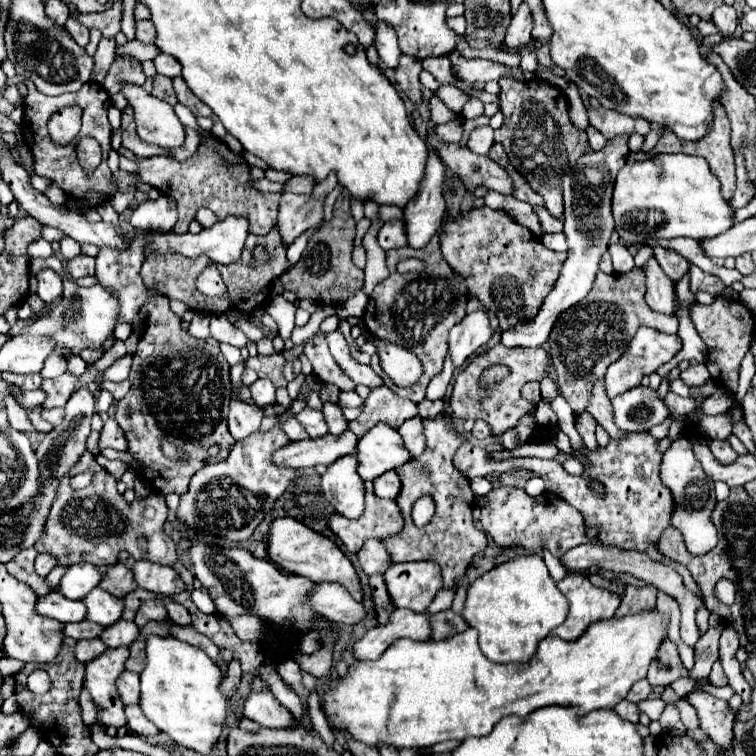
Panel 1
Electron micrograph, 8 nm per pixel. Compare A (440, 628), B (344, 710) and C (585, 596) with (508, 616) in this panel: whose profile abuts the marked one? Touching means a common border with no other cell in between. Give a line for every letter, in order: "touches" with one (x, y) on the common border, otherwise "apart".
A: touches (464, 620)
B: touches (503, 662)
C: touches (568, 607)

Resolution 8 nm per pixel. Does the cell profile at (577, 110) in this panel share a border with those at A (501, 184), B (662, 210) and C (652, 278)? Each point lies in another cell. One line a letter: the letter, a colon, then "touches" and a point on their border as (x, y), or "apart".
A: apart
B: apart
C: apart

